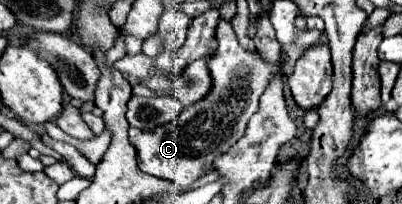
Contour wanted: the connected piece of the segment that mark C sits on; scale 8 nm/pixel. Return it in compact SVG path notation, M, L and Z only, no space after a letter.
M220 20L216 38L220 46L208 62L212 92L208 92L204 100L184 108L172 124L164 124L154 130L130 128L130 144L136 148L138 168L142 172L180 184L180 168L184 168L184 184L188 184L188 180L196 180L210 172L212 160L244 136L248 120L258 110L258 100L270 84L276 66L268 64L260 52L240 46L232 24L226 20Z

